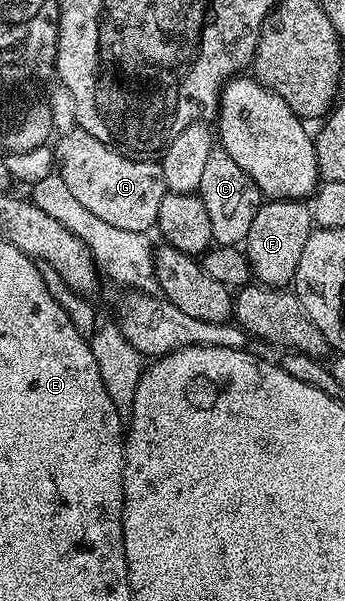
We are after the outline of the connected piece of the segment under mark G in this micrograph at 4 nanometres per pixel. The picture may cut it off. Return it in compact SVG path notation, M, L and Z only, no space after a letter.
M71 127L68 133L60 135L55 145L55 161L59 164L57 173L69 187L69 193L102 222L148 234L156 228L161 199L169 191L158 160L121 153L112 145L101 143L101 139L93 139L89 131Z

